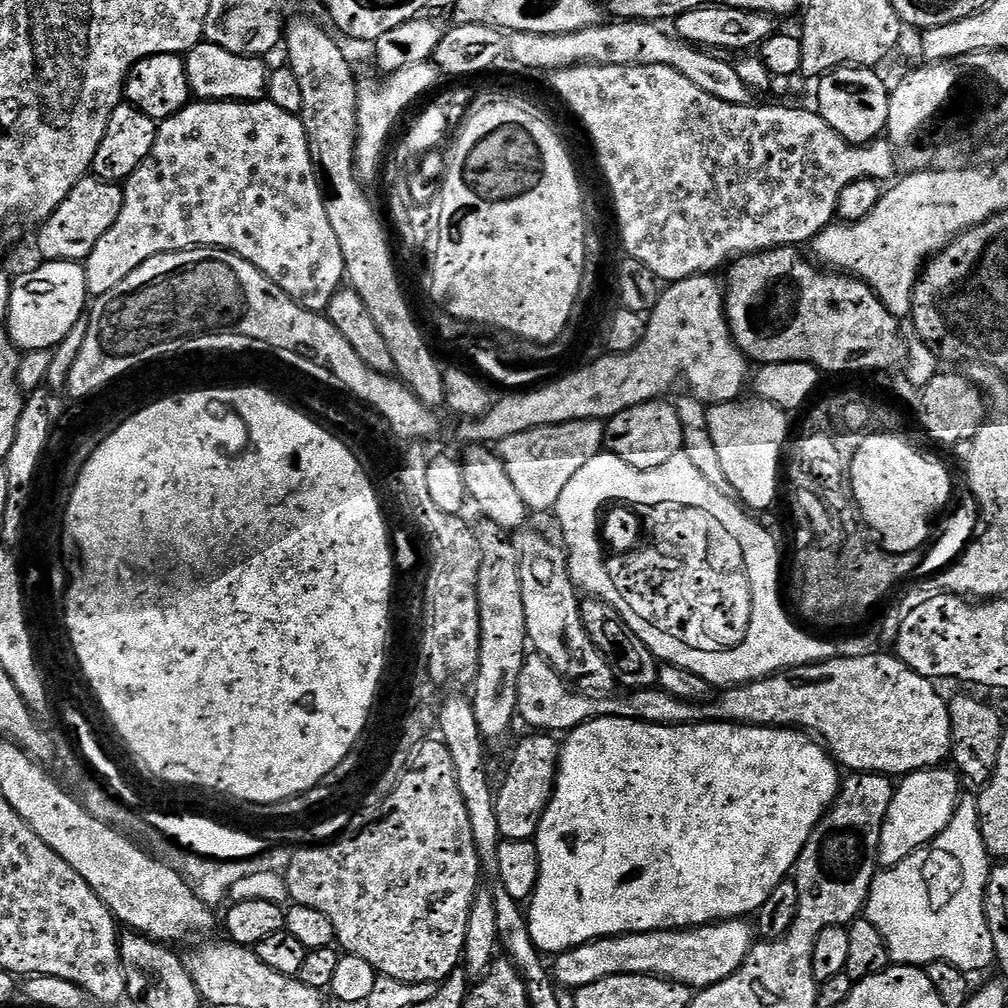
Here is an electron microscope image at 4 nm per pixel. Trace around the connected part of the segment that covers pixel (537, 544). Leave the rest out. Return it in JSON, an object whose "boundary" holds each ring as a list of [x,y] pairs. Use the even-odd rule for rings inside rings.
{"boundary":[[[520,530],[513,535],[512,541],[514,546],[518,550],[518,566],[520,567],[520,573],[522,574],[522,603],[526,610],[526,630],[528,631],[528,643],[534,649],[535,655],[546,658],[552,663],[552,669],[562,677],[562,679],[568,681],[572,685],[573,689],[578,692],[583,692],[589,696],[603,696],[613,691],[612,687],[617,687],[618,681],[616,673],[613,672],[610,665],[608,665],[608,659],[598,650],[598,646],[594,646],[594,642],[590,638],[590,634],[586,630],[586,626],[582,620],[582,614],[580,613],[580,601],[581,597],[576,596],[578,593],[577,585],[572,583],[572,575],[568,572],[568,554],[567,551],[559,543],[551,544],[546,537],[540,532],[528,532],[529,530]]]}

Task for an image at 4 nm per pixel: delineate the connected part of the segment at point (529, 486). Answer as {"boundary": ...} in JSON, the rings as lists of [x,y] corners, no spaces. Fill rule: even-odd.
{"boundary":[[[579,420],[514,434],[514,438],[499,441],[498,455],[506,466],[506,474],[510,474],[510,482],[514,482],[514,490],[522,494],[522,502],[536,513],[555,509],[562,490],[566,490],[566,482],[602,451],[603,443],[601,421]]]}

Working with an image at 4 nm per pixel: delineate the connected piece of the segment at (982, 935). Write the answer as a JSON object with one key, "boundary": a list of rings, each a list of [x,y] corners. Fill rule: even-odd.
{"boundary":[[[972,798],[961,799],[954,818],[950,818],[950,826],[946,826],[938,838],[910,854],[910,858],[898,862],[898,866],[877,871],[863,915],[871,924],[878,926],[878,934],[886,938],[892,964],[927,966],[934,962],[950,962],[969,974],[993,967],[996,947],[994,938],[990,938],[990,926],[984,913],[984,891],[989,871],[990,857],[984,849],[976,801]]]}

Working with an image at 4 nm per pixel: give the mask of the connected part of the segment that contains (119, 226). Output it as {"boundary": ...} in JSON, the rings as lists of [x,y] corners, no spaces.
{"boundary":[[[266,98],[255,102],[210,100],[188,103],[182,111],[174,114],[169,120],[159,121],[154,150],[150,150],[142,166],[138,166],[138,170],[134,170],[134,174],[130,174],[127,180],[123,181],[122,187],[124,190],[122,214],[118,214],[118,222],[114,222],[114,226],[110,226],[110,230],[106,230],[102,238],[98,238],[98,246],[94,246],[86,261],[84,273],[89,297],[95,298],[106,294],[106,290],[114,290],[114,286],[118,286],[118,282],[122,282],[126,274],[134,274],[134,270],[138,270],[142,262],[158,254],[185,252],[191,248],[225,248],[227,252],[246,258],[246,262],[250,262],[262,274],[266,274],[270,282],[277,284],[286,294],[290,294],[290,298],[294,298],[303,308],[309,308],[312,312],[323,313],[327,309],[330,298],[334,298],[334,294],[345,283],[342,246],[338,246],[338,237],[330,227],[330,218],[326,218],[324,193],[320,186],[316,164],[312,161],[306,130],[297,113],[278,110],[278,106],[274,106]]]}

